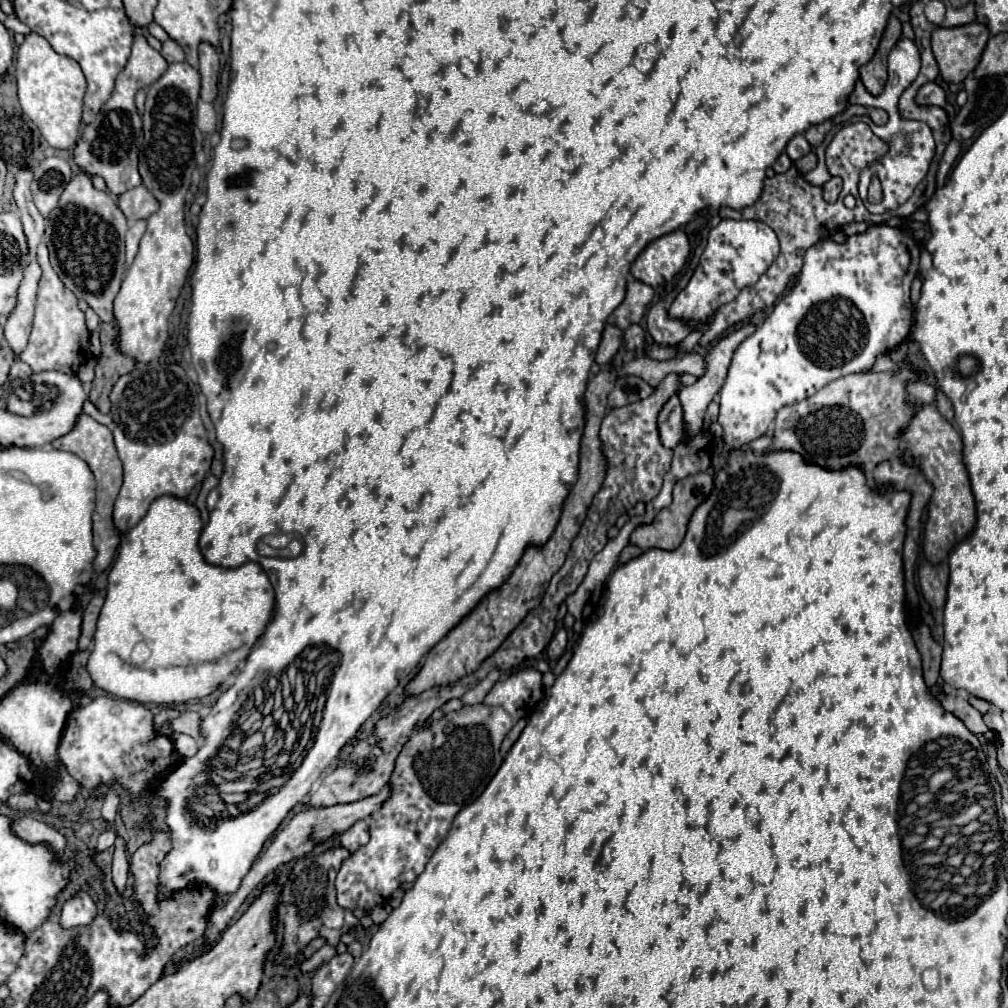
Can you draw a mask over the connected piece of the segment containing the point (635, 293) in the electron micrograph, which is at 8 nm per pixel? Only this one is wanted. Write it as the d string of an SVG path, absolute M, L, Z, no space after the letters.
M630 279L626 299L608 317L608 323L616 325L620 329L628 329L632 323L638 323L644 317L644 311L648 309L652 297L654 297L654 291L652 291L650 285L646 285L642 281L636 281L636 279Z

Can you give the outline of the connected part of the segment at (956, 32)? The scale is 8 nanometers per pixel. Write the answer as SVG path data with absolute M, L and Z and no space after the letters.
M966 23L960 27L936 27L932 31L932 49L946 83L962 83L980 63L990 31L986 23Z

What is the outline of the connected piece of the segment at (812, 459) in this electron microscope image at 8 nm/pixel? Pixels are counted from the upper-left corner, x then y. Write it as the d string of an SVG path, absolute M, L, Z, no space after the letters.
M902 369L900 375L870 371L844 375L828 383L812 397L778 411L772 445L766 453L796 451L810 465L818 465L828 471L860 467L868 475L878 463L890 459L900 447L900 433L914 415L914 409L908 403L910 397L904 391L904 381L916 377L918 373L908 369Z

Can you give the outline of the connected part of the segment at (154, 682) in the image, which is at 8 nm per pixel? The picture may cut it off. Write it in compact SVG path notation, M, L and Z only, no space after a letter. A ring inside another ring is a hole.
M160 497L150 505L146 517L122 537L116 563L108 573L106 601L96 623L94 649L86 665L86 671L98 689L104 689L118 699L130 699L144 705L178 705L210 695L222 679L232 675L244 657L248 657L248 649L252 649L256 637L260 637L264 625L272 617L274 589L258 563L246 563L238 569L208 565L198 549L200 531L202 521L194 505L186 499ZM140 641L141 657L148 658L145 662L149 667L136 667L134 645Z

